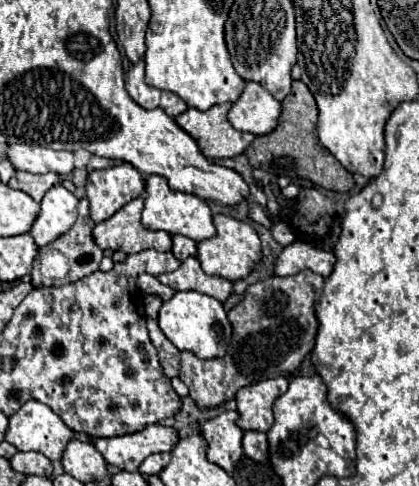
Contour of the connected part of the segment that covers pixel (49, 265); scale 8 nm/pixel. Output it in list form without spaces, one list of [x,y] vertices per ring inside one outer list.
[[[83,198],[79,202],[79,218],[77,222],[71,226],[69,232],[61,234],[57,240],[53,240],[51,244],[39,248],[39,254],[35,256],[33,268],[31,268],[31,284],[33,288],[43,288],[43,286],[61,286],[61,284],[71,284],[77,282],[93,272],[99,270],[99,262],[103,258],[103,250],[95,244],[91,230],[93,230],[95,222],[89,218],[89,204]]]

